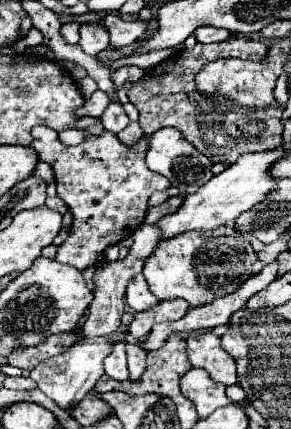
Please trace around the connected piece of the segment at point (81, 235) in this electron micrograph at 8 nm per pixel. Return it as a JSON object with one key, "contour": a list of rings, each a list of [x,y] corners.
{"contour":[[[36,126],[32,138],[32,148],[38,158],[48,162],[54,170],[58,198],[66,202],[74,216],[68,238],[58,246],[56,260],[80,270],[90,290],[94,290],[92,274],[102,260],[104,248],[134,234],[144,222],[152,192],[170,188],[170,180],[146,166],[144,156],[148,138],[126,148],[112,132],[104,132],[100,136],[88,136],[88,140],[78,146],[66,146],[58,140],[58,132],[46,126]]]}

